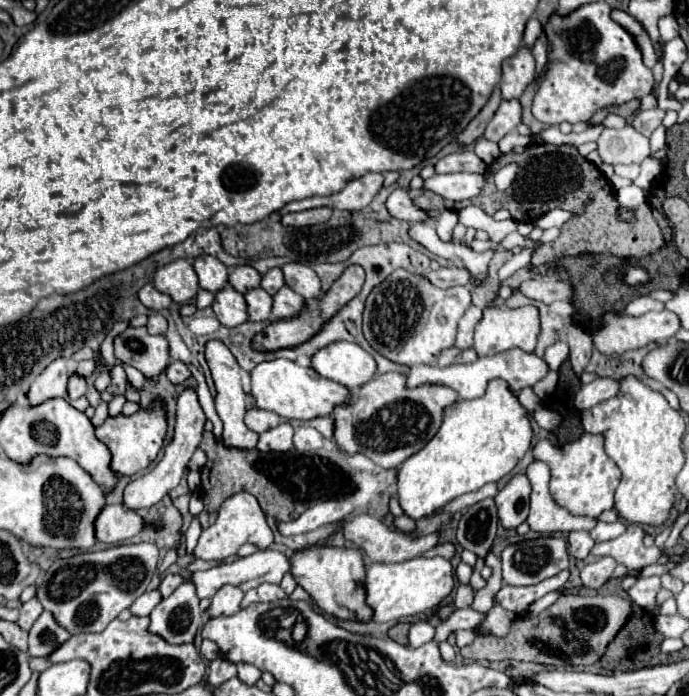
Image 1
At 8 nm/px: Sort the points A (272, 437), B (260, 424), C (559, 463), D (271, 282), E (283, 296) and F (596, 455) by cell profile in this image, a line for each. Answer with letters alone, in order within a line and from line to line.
A
B
C F
D
E

